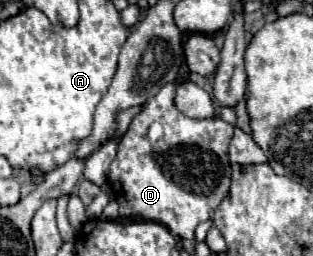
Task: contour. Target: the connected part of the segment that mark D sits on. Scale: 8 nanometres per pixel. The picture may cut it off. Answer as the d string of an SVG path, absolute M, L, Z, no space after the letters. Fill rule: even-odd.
M168 83L148 99L140 113L132 119L128 131L122 135L118 153L110 163L108 181L120 205L120 217L132 221L156 221L170 229L172 235L180 239L194 239L194 229L198 223L206 221L210 213L218 207L230 187L230 163L228 163L228 145L232 141L234 127L222 117L212 119L190 119L182 115L174 105L174 85ZM158 121L164 127L164 137L156 143L148 141L150 123Z

